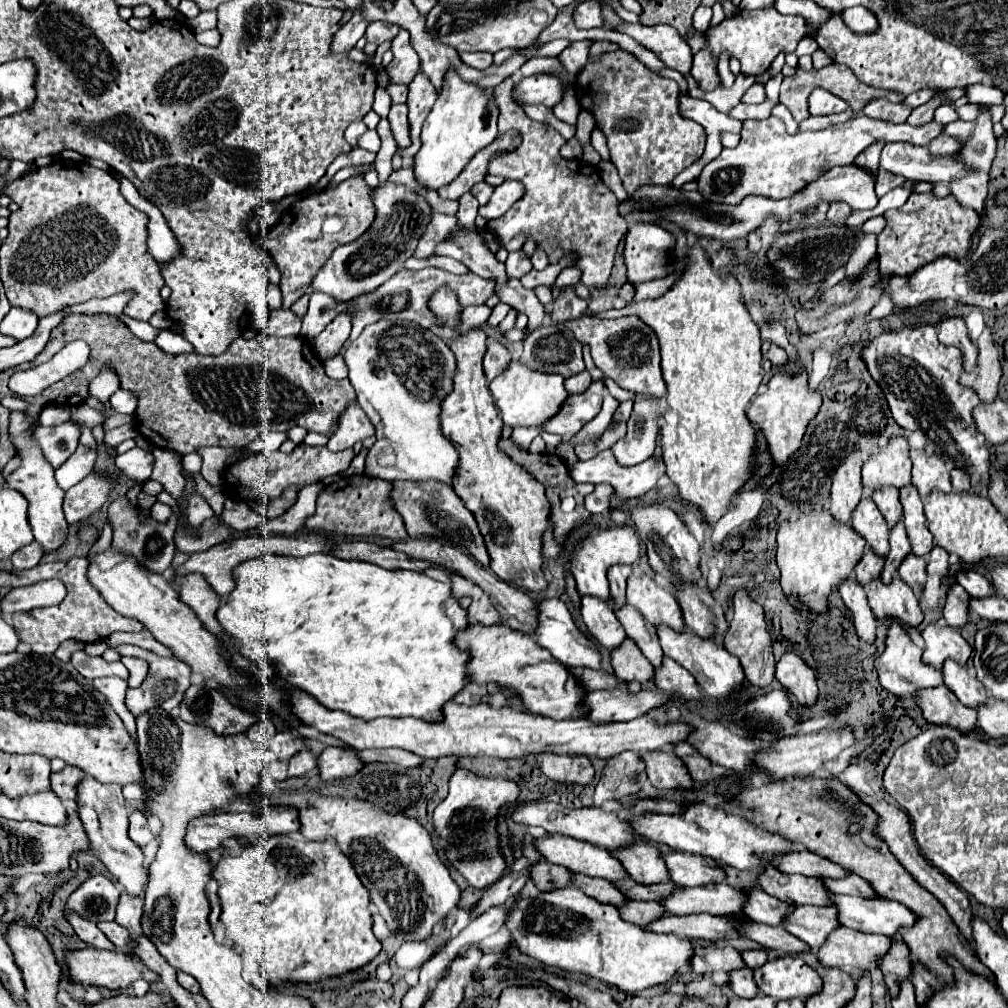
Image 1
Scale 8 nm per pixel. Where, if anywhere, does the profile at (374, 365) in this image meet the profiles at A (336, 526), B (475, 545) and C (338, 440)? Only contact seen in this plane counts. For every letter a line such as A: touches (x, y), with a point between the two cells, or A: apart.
A: touches (378, 477)
B: touches (424, 481)
C: touches (367, 417)

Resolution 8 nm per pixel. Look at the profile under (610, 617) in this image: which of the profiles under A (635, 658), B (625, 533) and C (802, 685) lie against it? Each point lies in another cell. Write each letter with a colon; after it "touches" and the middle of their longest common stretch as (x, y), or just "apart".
A: touches (619, 645)
B: touches (596, 597)
C: apart

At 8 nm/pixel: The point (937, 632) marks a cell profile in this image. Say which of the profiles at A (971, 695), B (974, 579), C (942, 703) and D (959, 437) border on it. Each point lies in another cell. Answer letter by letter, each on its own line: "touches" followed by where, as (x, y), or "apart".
A: touches (954, 661)
B: apart
C: apart
D: apart

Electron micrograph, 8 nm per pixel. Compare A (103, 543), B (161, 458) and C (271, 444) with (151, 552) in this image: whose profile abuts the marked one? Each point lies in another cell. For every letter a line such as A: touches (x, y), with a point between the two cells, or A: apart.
A: touches (113, 530)
B: touches (169, 494)
C: apart

